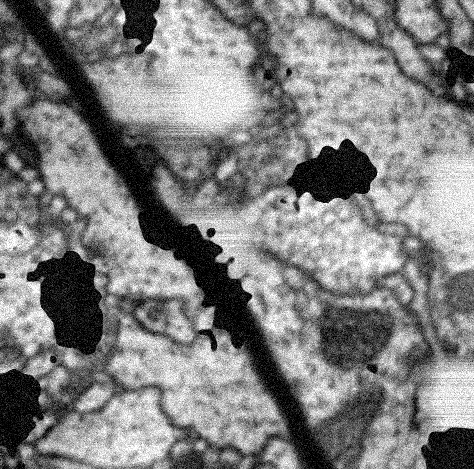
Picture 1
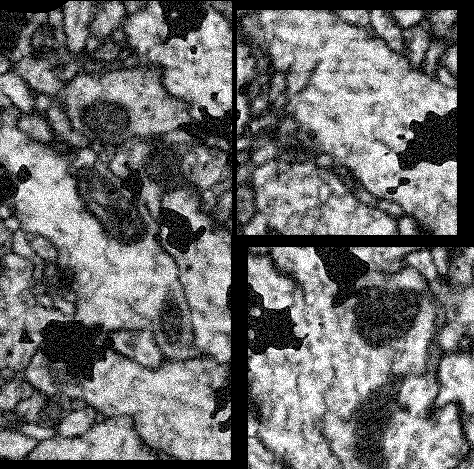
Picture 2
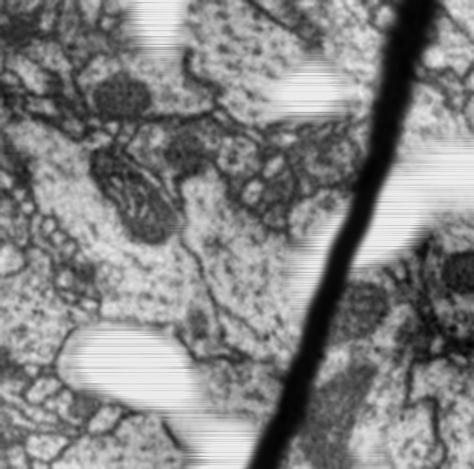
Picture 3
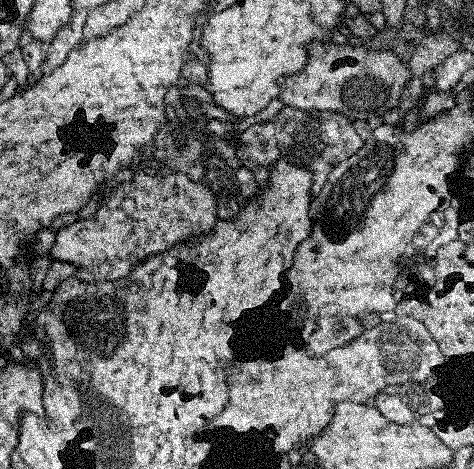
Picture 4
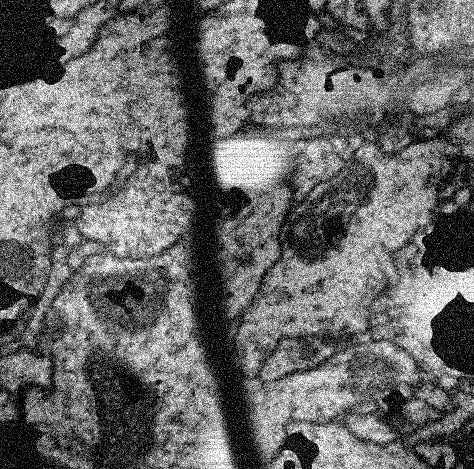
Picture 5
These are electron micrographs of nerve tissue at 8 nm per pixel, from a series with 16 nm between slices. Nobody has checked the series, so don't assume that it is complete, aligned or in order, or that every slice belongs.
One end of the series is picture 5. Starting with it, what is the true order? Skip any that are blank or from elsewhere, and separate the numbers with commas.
5, 1, 3, 4, 2

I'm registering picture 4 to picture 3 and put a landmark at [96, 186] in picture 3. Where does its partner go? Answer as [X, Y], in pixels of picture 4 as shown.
[392, 180]

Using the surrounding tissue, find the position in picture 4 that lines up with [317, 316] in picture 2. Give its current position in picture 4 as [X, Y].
[164, 327]

